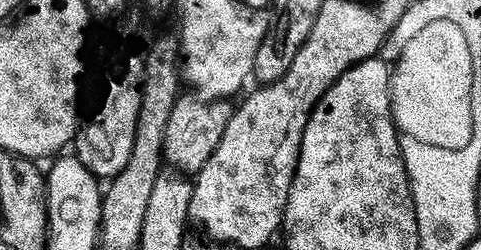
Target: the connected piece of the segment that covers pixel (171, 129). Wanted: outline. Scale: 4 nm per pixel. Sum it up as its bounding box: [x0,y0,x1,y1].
[161,93,234,177]

